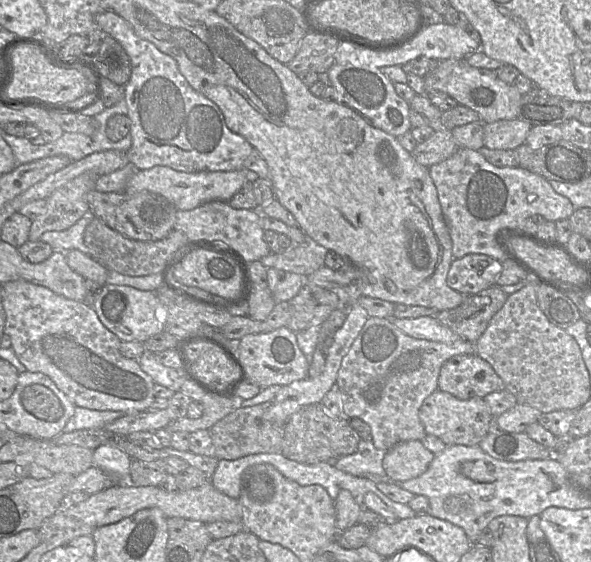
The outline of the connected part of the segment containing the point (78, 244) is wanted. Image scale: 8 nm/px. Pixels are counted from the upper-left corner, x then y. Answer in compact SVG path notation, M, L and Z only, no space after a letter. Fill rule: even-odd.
M89 213L67 230L45 232L40 240L49 244L54 250L79 250L90 256L90 250L84 243L84 232L94 217Z

